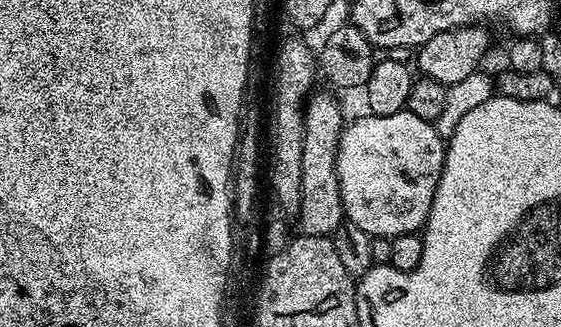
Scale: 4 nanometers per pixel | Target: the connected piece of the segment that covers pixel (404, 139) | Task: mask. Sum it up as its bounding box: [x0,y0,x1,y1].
[337,110,445,239]

